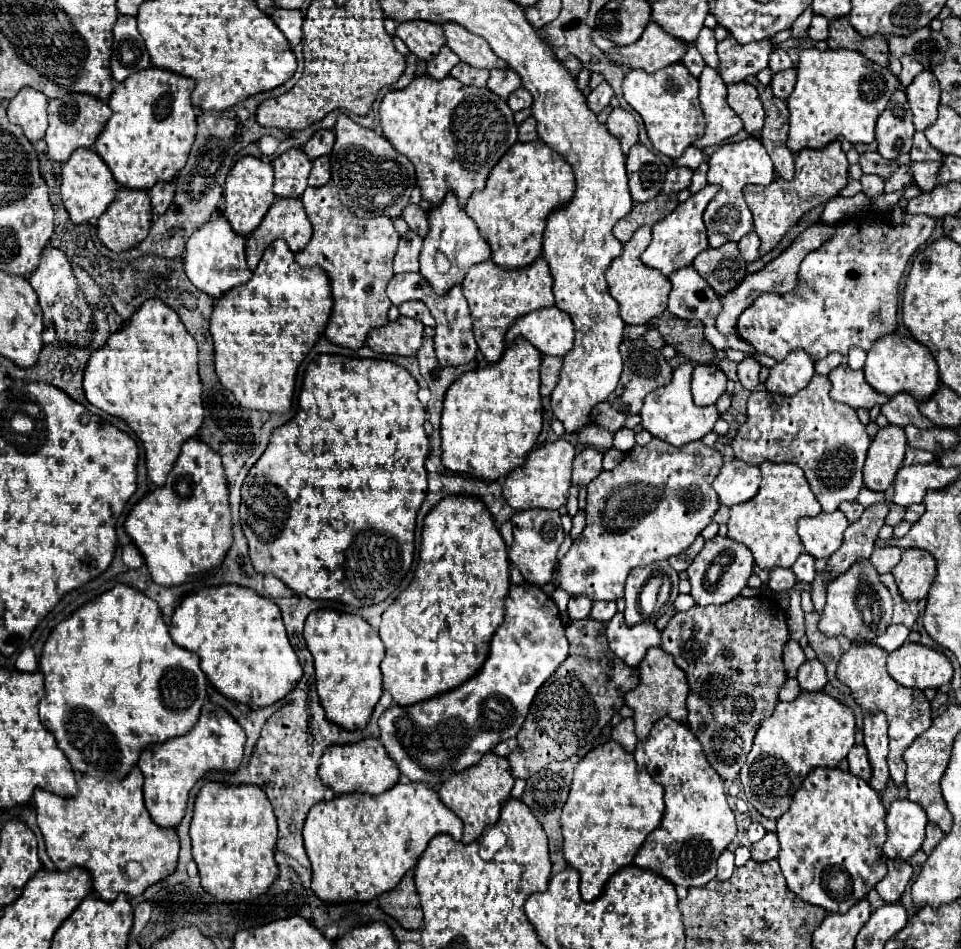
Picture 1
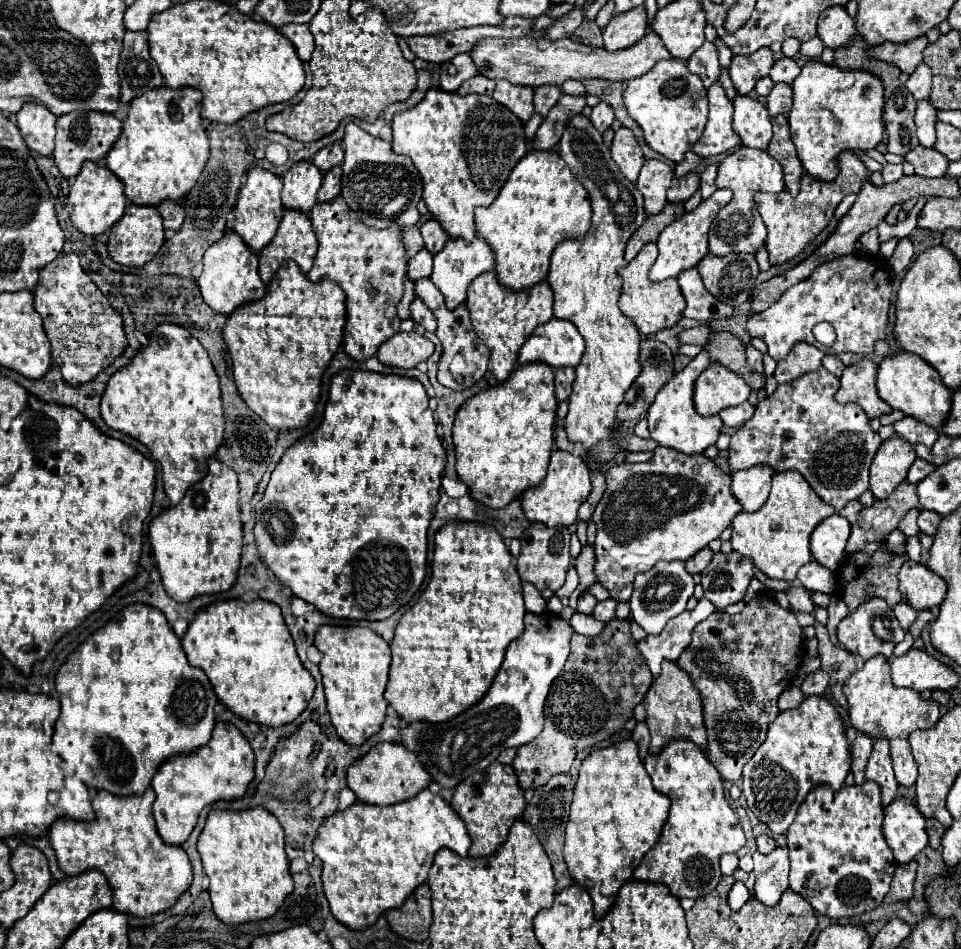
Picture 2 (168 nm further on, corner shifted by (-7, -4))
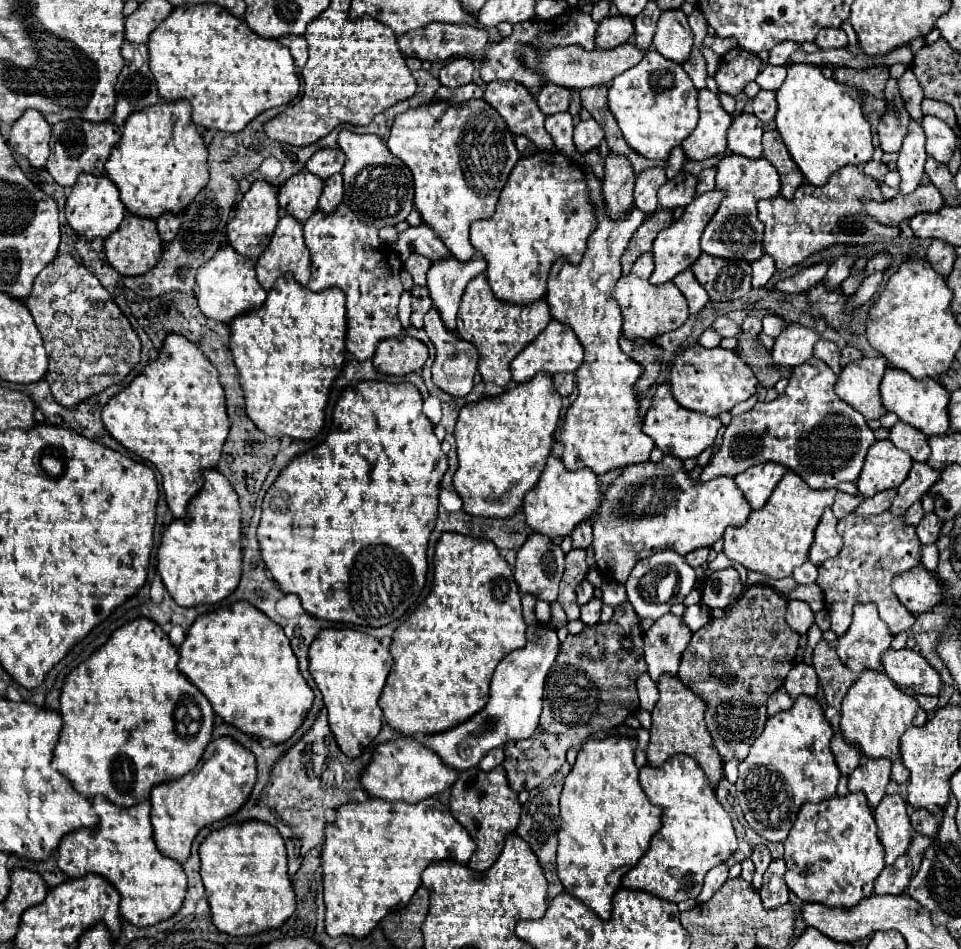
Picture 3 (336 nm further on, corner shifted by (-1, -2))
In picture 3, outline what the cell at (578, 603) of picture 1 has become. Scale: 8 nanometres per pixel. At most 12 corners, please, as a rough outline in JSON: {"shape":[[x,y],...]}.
{"shape":[[580,582],[576,588],[578,606],[584,606],[594,596],[590,582]]}

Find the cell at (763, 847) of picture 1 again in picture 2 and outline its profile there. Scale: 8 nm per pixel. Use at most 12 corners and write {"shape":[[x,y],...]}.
{"shape":[[788,850],[754,852],[756,896],[780,902],[788,882]]}

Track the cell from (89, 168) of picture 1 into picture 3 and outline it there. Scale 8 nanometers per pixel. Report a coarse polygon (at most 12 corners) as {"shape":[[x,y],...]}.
{"shape":[[82,172],[68,224],[88,240],[118,230],[126,208],[106,174]]}

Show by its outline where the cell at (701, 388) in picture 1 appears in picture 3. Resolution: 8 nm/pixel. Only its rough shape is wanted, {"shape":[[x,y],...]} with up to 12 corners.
{"shape":[[694,344],[676,356],[680,406],[732,410],[758,380],[734,350]]}

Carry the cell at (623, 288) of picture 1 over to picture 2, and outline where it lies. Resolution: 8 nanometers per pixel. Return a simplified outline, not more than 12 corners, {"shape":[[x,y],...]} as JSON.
{"shape":[[656,244],[620,272],[620,310],[640,334],[672,328],[686,300],[676,278],[652,282]]}

